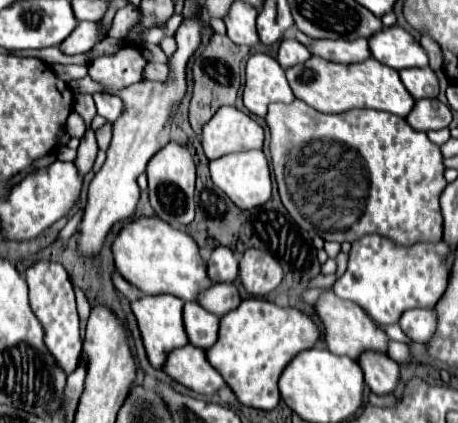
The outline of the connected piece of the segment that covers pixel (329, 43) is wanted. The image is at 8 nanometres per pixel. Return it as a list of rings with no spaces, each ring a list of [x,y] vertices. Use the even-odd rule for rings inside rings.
[[[356,38],[356,40],[312,40],[310,52],[314,56],[320,56],[324,60],[332,62],[342,62],[342,64],[352,64],[352,62],[362,62],[370,58],[370,48],[366,38]]]

